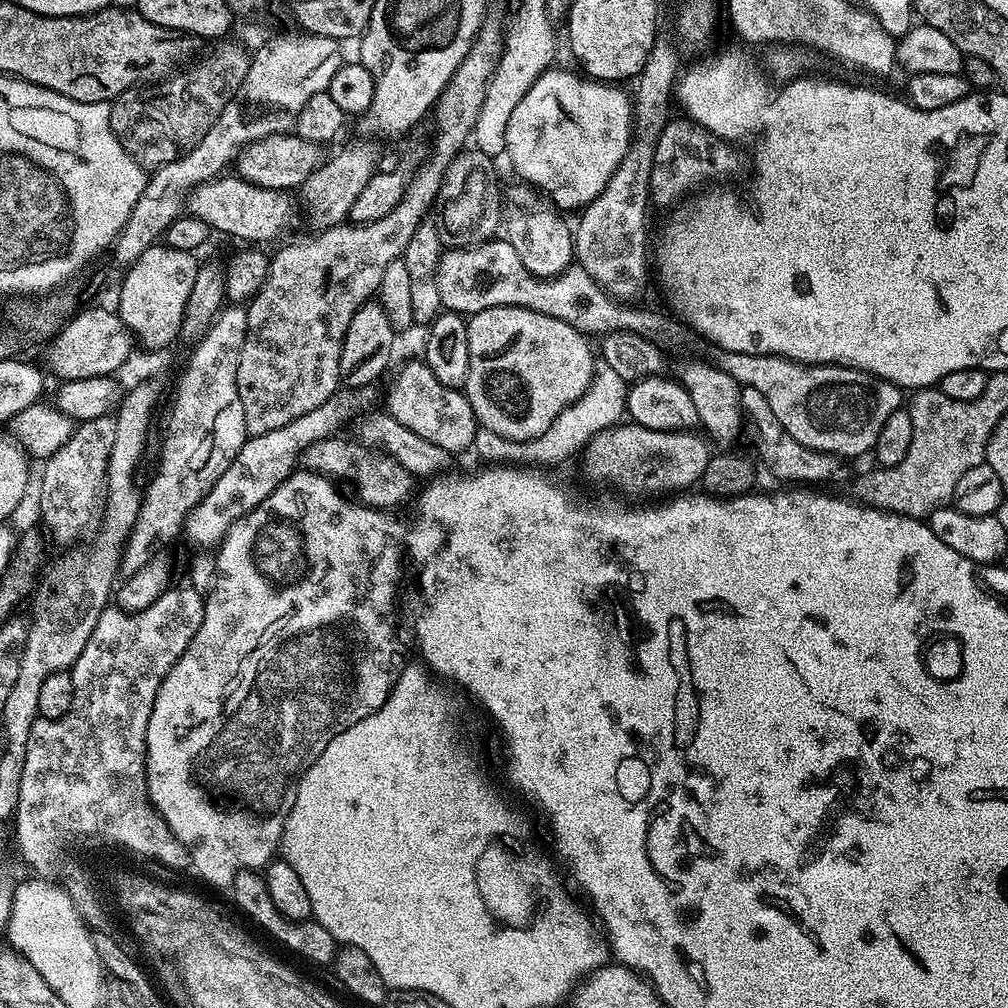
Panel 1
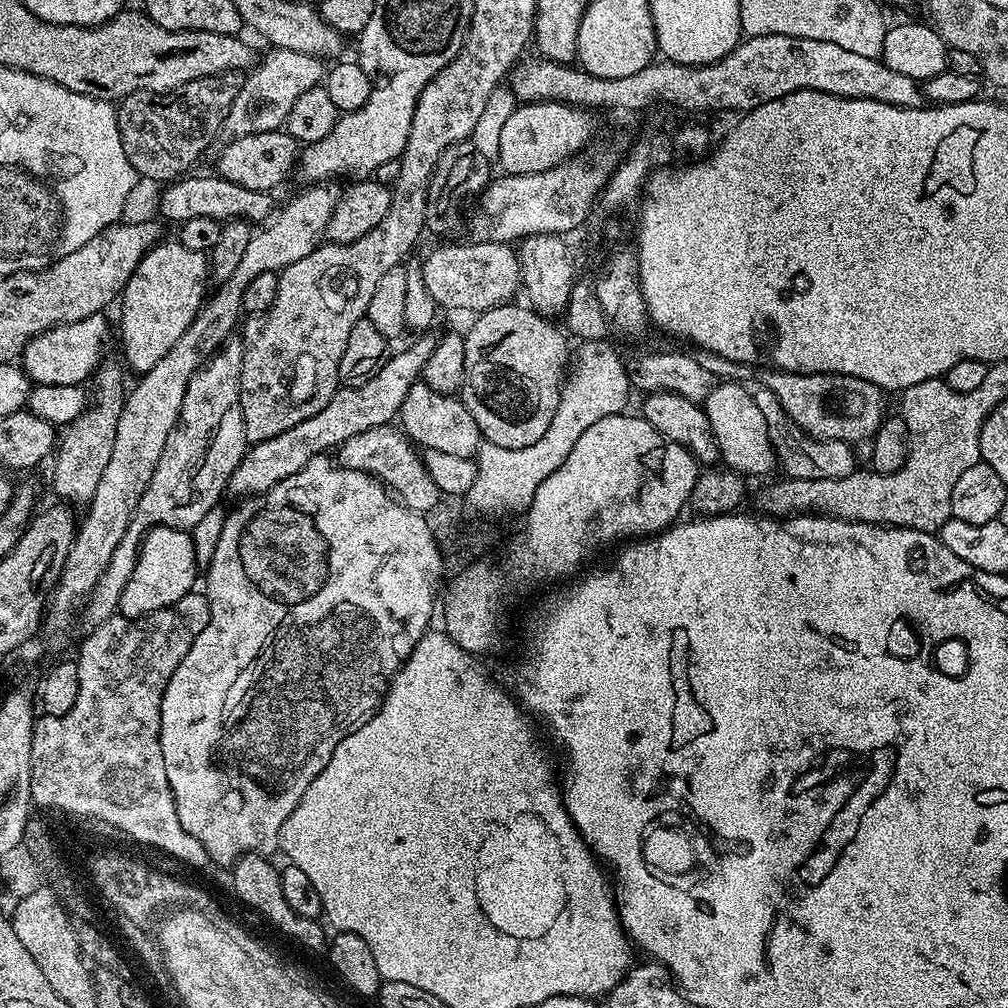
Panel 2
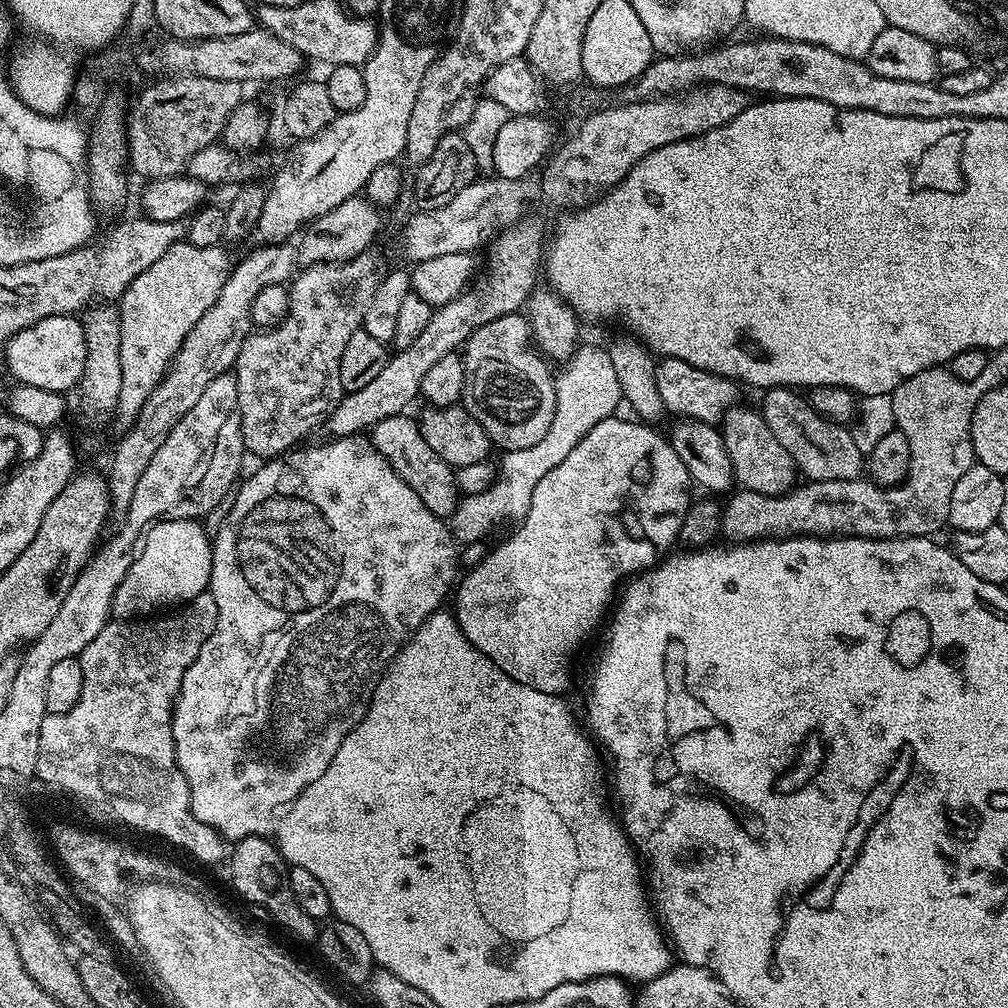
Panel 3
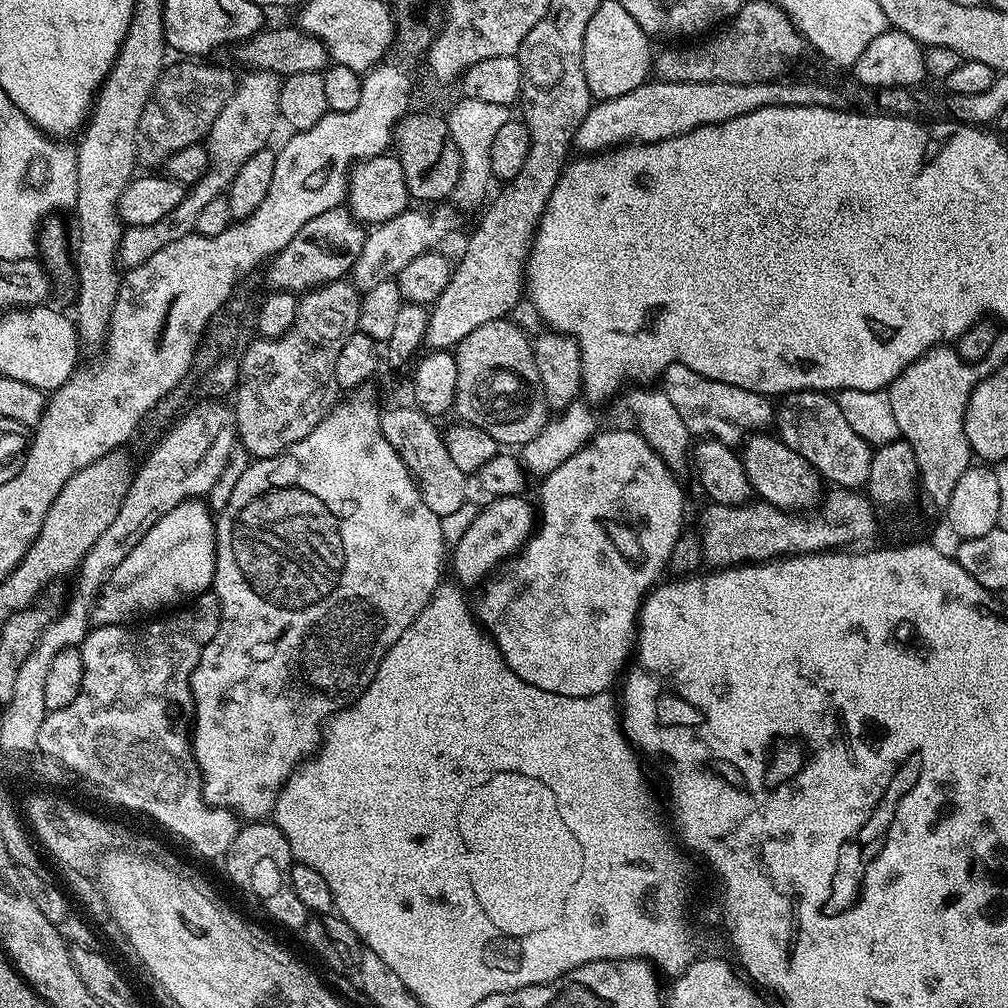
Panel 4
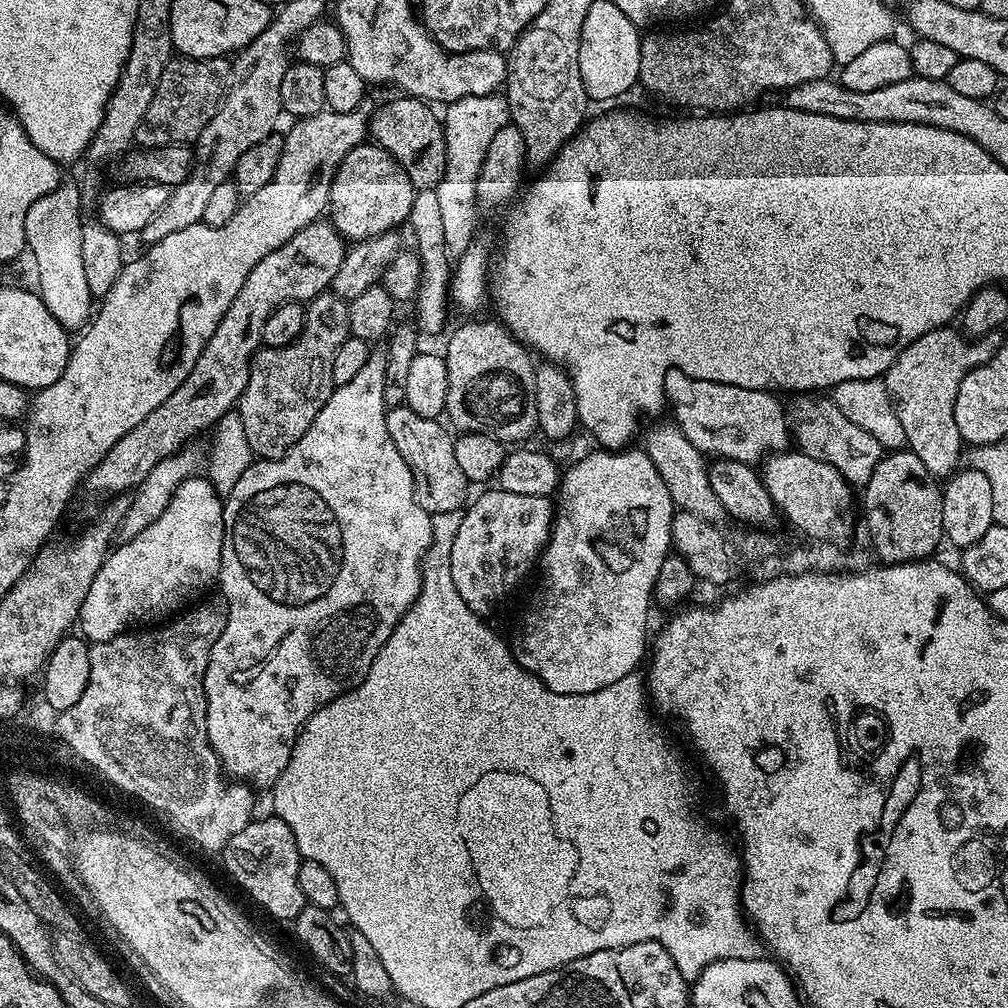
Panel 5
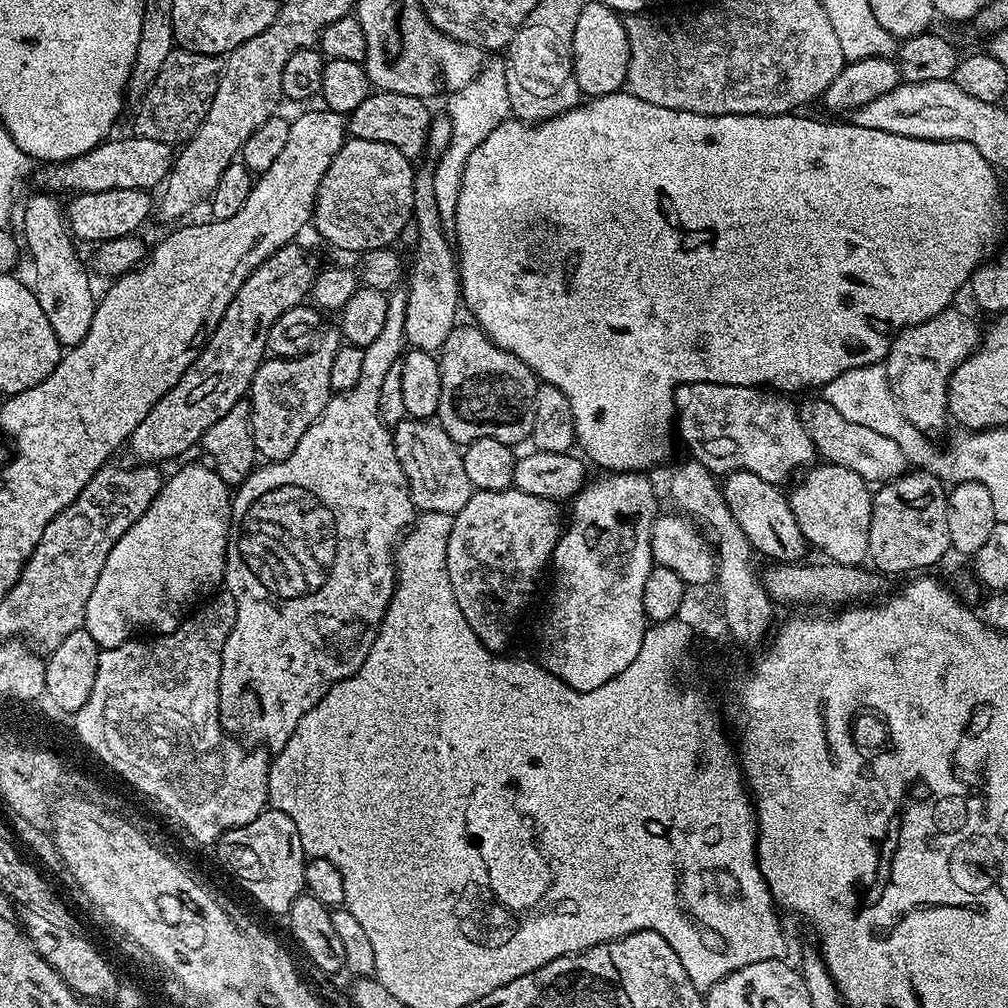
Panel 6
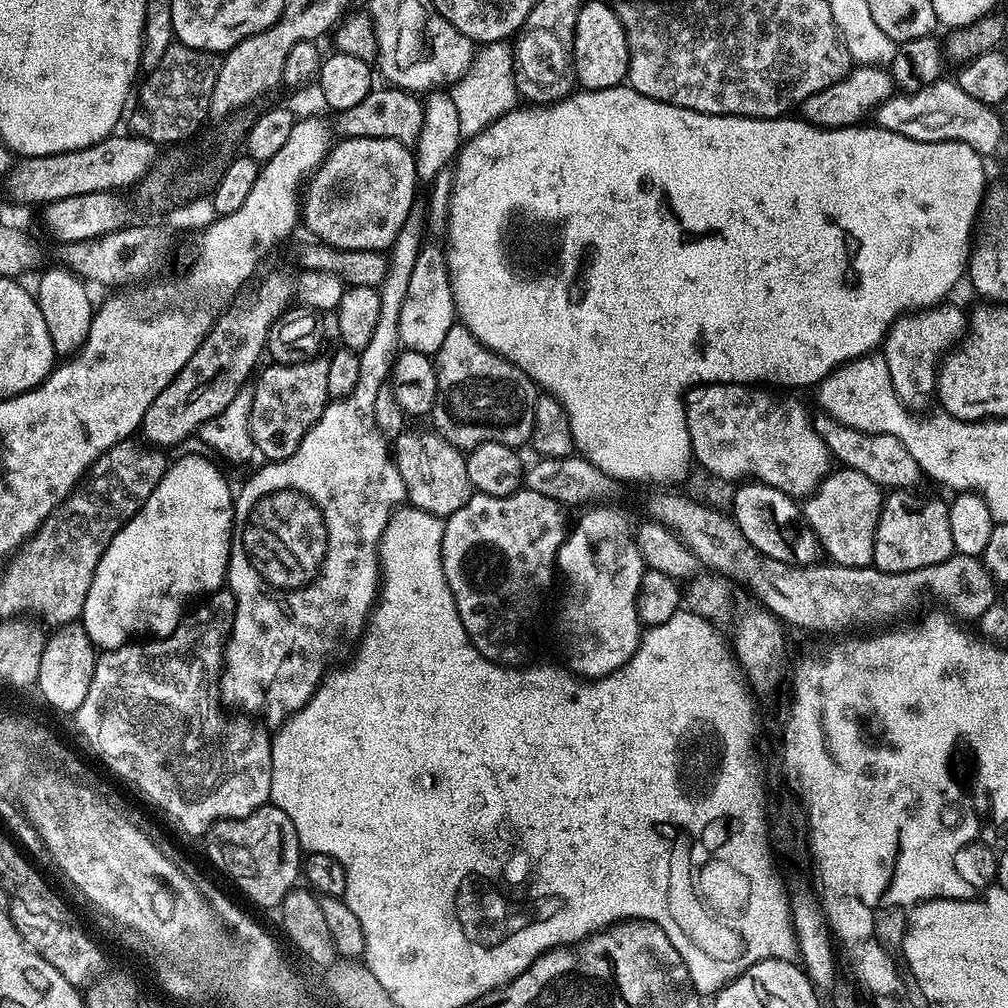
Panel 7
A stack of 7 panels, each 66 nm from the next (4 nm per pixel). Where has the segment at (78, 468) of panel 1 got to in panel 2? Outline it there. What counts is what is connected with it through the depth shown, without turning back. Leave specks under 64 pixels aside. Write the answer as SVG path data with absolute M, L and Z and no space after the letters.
M105 359L103 363L101 363L100 367L96 369L95 372L92 373L90 377L90 385L92 384L92 388L90 387L90 403L87 408L85 408L82 414L78 414L78 418L74 418L74 422L70 422L62 432L62 435L58 440L58 447L54 452L54 459L51 461L52 464L52 488L57 492L59 499L64 502L72 502L68 500L84 500L83 502L91 501L92 495L94 494L94 490L98 490L98 478L102 478L103 472L106 470L106 465L110 462L110 454L114 450L114 433L118 431L118 418L122 418L122 406L124 405L124 397L126 395L126 384L124 388L124 372L125 369L115 364L114 361Z

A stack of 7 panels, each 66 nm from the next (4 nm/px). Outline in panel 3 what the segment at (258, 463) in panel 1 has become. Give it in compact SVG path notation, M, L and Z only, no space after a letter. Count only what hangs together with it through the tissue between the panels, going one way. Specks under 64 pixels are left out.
M525 214L513 224L501 228L487 245L488 265L485 268L483 265L474 283L460 296L435 309L426 330L422 330L410 346L393 351L386 366L382 366L380 373L371 382L366 382L362 390L341 396L335 410L326 417L326 428L332 431L329 433L333 437L350 436L371 429L373 424L382 422L382 418L401 415L407 409L404 407L420 396L422 378L434 362L467 344L472 332L486 326L486 322L519 313L527 305L536 286L536 272L538 276L545 244L546 232L544 236L543 226L531 214Z

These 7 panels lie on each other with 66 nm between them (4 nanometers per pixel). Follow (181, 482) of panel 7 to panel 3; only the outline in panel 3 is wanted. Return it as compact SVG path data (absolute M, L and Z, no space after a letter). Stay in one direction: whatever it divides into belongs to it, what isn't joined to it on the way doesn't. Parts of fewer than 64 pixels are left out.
M199 519L194 520L161 520L149 527L147 531L145 531L143 537L142 537L142 543L139 545L138 551L133 555L132 557L132 565L130 566L130 570L126 570L126 578L122 578L122 582L118 586L118 590L114 594L114 602L112 603L112 616L115 617L117 620L131 620L133 618L148 618L151 617L153 614L159 613L161 610L159 608L164 608L167 606L167 604L172 604L171 606L183 606L188 603L189 600L196 600L198 598L198 594L202 594L208 586L208 583L210 582L210 570L212 569L212 540L210 539L210 536L208 533L204 530L204 525L201 523Z

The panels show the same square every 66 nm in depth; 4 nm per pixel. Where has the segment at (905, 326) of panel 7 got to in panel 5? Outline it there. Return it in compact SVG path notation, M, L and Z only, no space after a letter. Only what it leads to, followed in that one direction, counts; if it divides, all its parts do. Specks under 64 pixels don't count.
M952 326L935 328L910 342L910 346L896 355L896 361L882 377L898 414L898 422L902 422L902 430L908 439L907 447L922 458L922 466L926 466L926 470L937 478L951 476L957 471L959 464L956 463L962 460L962 441L958 434L958 422L954 422L958 386L971 368L990 362L994 351L991 339L971 340L963 331L955 332L954 329Z

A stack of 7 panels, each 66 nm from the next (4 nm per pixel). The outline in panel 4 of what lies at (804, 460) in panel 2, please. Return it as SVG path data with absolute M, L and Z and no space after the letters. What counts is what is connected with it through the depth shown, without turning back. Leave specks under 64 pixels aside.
M790 392L779 397L774 408L774 432L780 441L793 448L829 485L863 489L868 483L873 445L867 444L854 429L827 392Z

